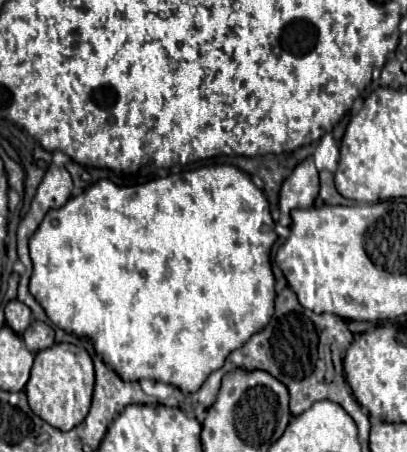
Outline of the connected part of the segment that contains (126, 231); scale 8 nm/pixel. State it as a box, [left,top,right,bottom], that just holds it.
[30,166,276,392]

